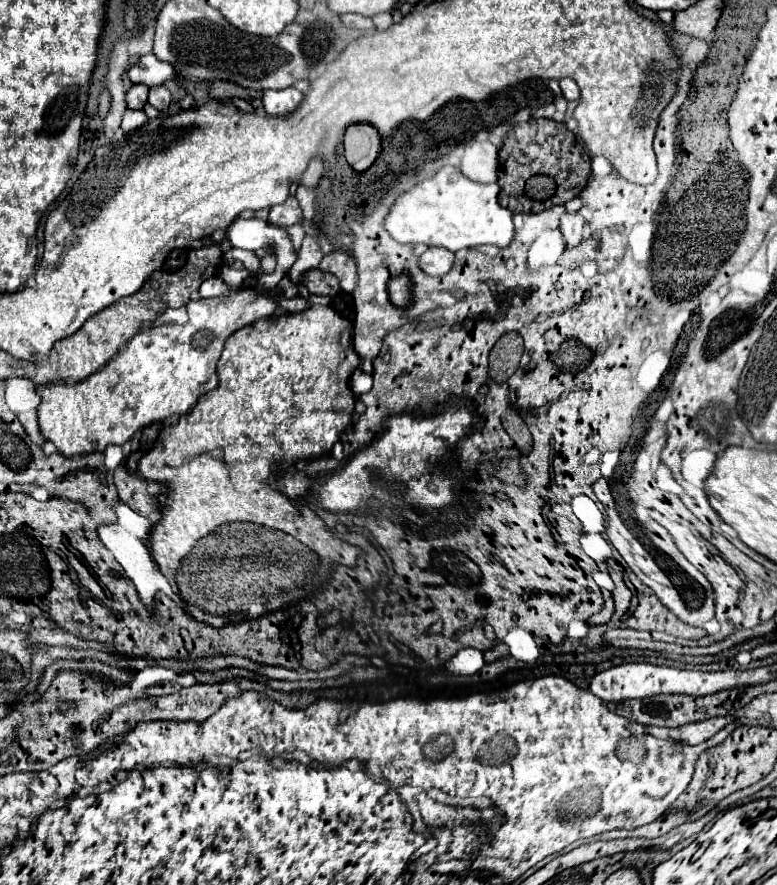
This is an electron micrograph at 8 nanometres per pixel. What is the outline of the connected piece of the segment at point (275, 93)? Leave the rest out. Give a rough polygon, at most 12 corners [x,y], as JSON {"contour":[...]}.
{"contour":[[296,87],[266,89],[268,115],[292,113],[304,95]]}

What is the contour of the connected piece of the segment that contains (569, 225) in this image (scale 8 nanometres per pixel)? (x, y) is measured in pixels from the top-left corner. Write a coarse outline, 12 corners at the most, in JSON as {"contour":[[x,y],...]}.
{"contour":[[562,215],[562,231],[568,247],[582,241],[584,217]]}

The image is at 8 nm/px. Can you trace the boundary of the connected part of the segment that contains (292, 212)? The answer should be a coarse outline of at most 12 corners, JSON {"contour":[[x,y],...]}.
{"contour":[[296,197],[272,207],[268,221],[278,227],[302,223]]}

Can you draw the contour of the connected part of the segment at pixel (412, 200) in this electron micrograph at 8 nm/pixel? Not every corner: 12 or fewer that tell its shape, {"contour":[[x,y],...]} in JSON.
{"contour":[[456,167],[402,193],[398,243],[450,251],[514,239],[500,185]]}

